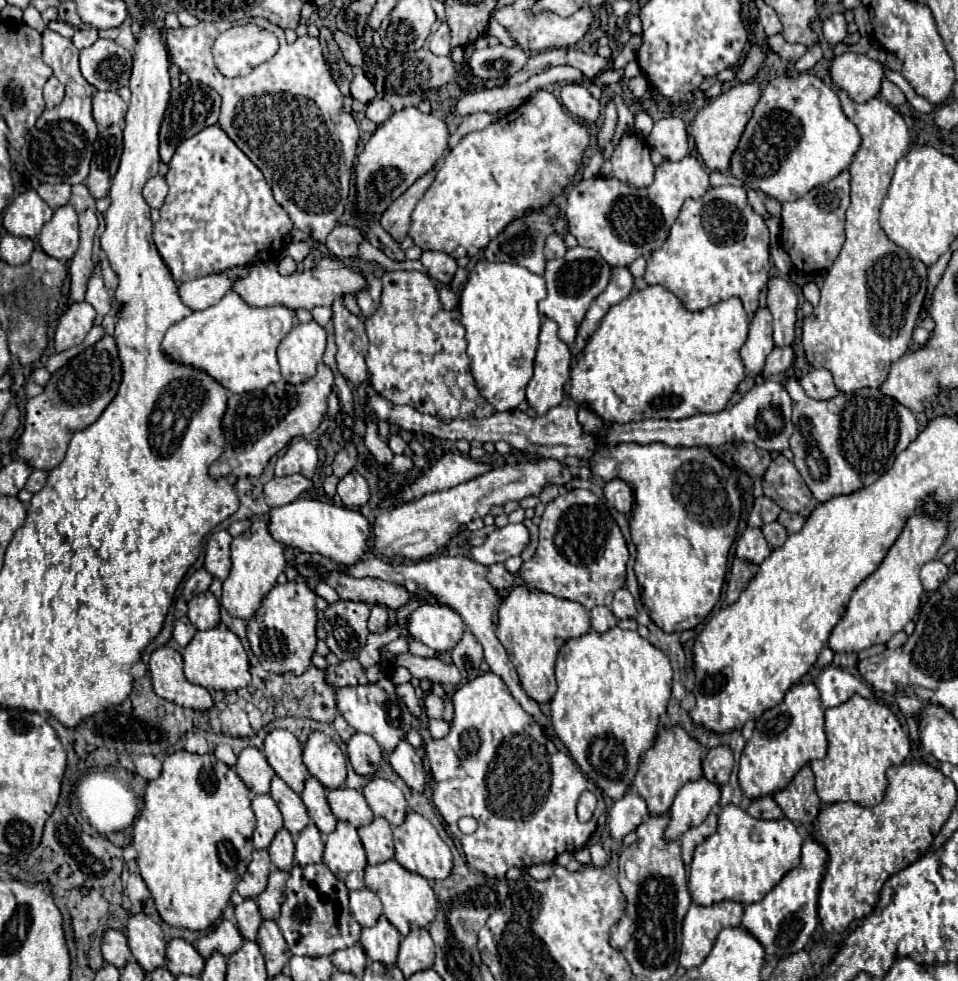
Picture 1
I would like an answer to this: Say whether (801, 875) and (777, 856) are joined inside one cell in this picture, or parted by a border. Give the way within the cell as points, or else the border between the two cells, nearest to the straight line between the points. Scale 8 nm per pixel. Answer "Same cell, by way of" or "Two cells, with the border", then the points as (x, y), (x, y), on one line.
Two cells, with the border (744, 906), (762, 901), (765, 895), (791, 869), (794, 869), (799, 864), (805, 837)

